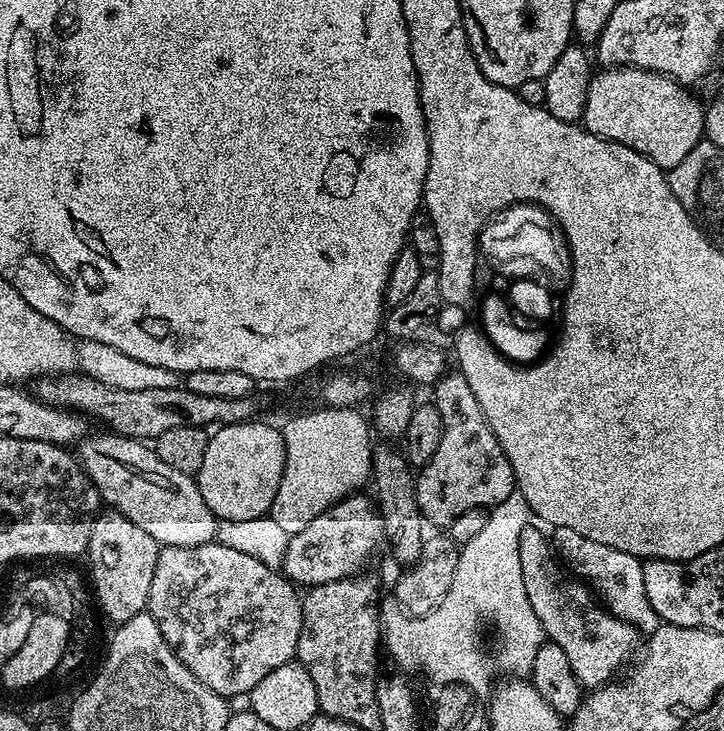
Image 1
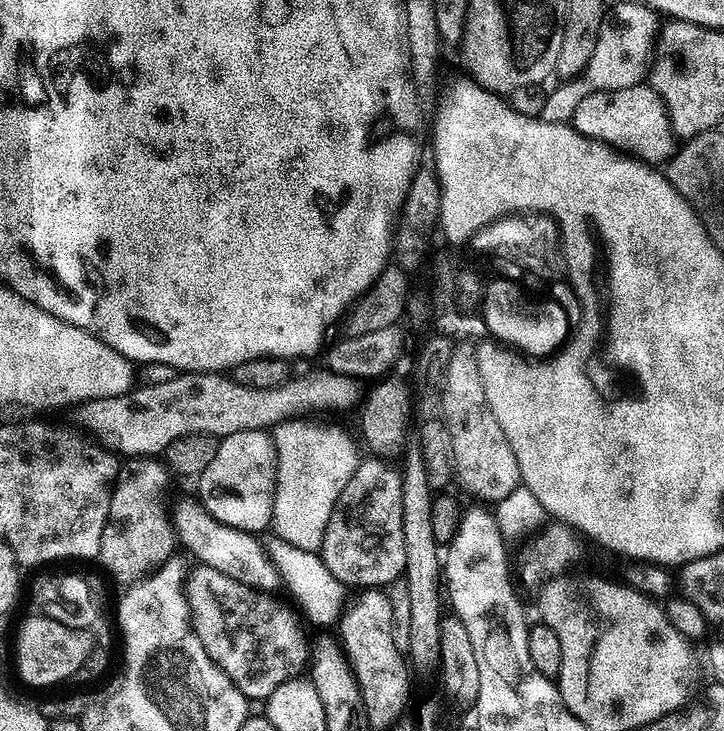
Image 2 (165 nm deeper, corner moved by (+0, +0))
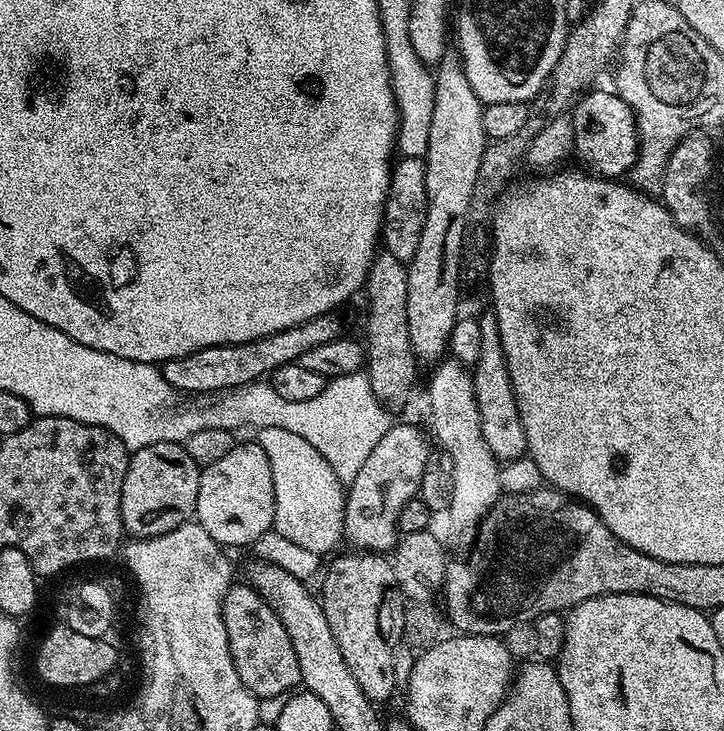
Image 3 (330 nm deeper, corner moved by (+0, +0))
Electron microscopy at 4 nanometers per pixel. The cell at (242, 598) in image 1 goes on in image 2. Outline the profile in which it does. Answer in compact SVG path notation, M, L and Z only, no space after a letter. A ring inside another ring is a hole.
M196 566L193 572L191 569L182 585L185 602L188 603L188 618L194 634L198 634L198 642L202 642L208 657L249 701L267 701L268 696L282 686L282 682L299 677L305 671L310 660L310 644L307 639L304 641L304 632L300 629L301 617L295 611L288 612L282 601L275 600L275 595L246 586L222 574L222 570L205 566Z

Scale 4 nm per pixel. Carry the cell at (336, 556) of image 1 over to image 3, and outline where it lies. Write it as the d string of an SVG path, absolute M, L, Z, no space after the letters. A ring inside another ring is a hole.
M393 423L392 428L386 430L386 434L382 434L378 446L374 446L374 450L370 450L370 458L366 458L362 470L358 470L352 483L347 485L344 502L344 540L352 543L353 545L349 545L353 549L364 554L388 554L395 549L398 539L396 526L398 514L402 510L402 506L406 506L406 502L417 499L424 467L428 461L430 445L428 445L429 437L425 436L412 424Z

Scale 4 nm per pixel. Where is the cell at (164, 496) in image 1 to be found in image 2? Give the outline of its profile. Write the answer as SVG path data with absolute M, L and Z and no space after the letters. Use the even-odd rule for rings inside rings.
M199 499L178 501L176 509L171 509L170 523L176 533L179 547L184 547L201 565L222 570L222 574L251 588L259 588L262 592L271 593L276 590L272 588L281 587L280 575L274 570L263 543L253 533L218 522L218 518L214 518L205 510Z

